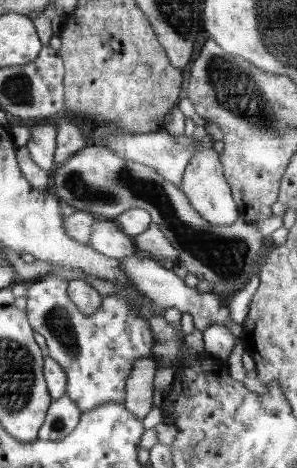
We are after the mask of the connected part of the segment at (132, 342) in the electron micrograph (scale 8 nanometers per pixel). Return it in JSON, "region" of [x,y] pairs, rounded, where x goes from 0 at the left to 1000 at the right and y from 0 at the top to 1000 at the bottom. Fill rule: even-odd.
{"region":[[[148,588],[121,592],[88,613],[88,665],[94,665],[94,694],[121,703],[128,716],[155,724],[162,763],[195,771],[195,780],[222,797],[222,840],[276,882],[310,878],[323,870],[364,865],[364,861],[418,861],[424,853],[424,814],[451,784],[458,767],[498,767],[519,741],[519,724],[505,712],[505,699],[471,677],[465,656],[431,643],[411,630],[364,630],[350,635],[350,647],[337,647],[337,665],[323,673],[283,673],[236,639],[229,630],[229,600],[195,588]]]}

